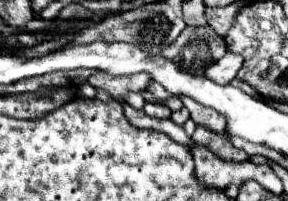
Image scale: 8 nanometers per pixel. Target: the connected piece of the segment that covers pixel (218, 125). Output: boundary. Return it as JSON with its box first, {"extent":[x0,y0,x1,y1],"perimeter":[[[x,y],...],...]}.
{"extent":[180,97,226,133],"perimeter":[[[180,97],[180,99],[184,103],[184,107],[190,111],[190,117],[196,125],[204,125],[204,127],[208,127],[210,131],[216,131],[216,133],[226,131],[226,117],[222,117],[222,113],[218,113],[216,109],[198,105],[190,97]]]}

